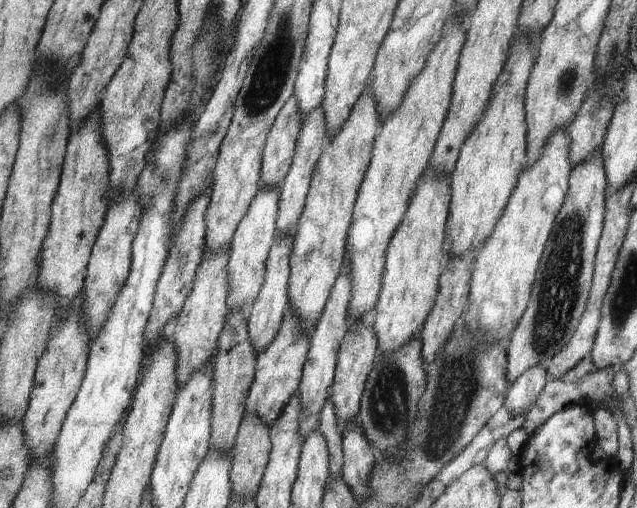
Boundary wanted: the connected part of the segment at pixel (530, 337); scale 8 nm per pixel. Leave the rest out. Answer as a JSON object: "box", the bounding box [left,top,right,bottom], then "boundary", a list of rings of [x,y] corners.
{"box":[504,149,605,385],"boundary":[[[599,149],[570,171],[565,199],[539,258],[527,305],[505,343],[504,376],[509,385],[533,366],[545,369],[547,361],[569,341],[584,312],[604,218],[605,174],[600,157]]]}

